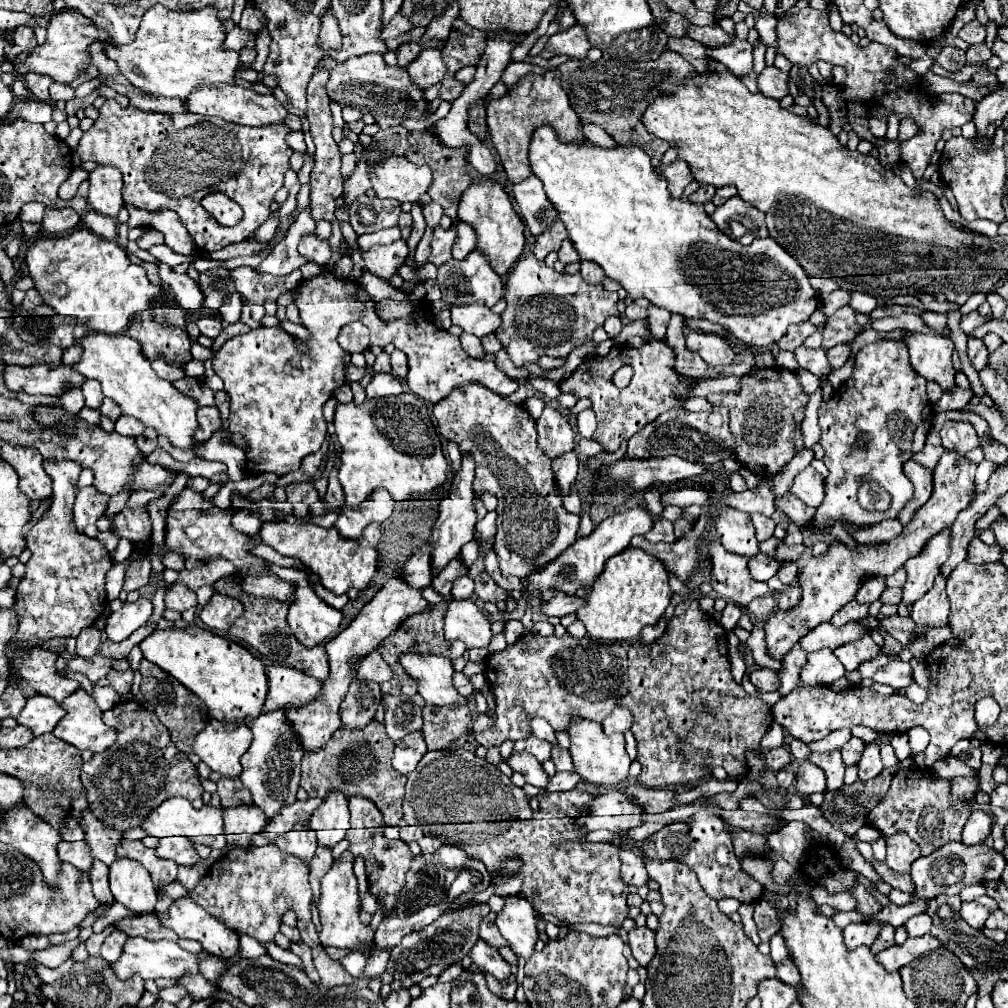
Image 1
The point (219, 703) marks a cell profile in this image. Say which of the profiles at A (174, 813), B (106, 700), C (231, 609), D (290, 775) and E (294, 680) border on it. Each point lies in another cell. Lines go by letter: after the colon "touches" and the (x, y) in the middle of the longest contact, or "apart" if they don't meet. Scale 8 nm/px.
A: apart
B: apart
C: touches (214, 632)
D: touches (253, 718)
E: touches (267, 690)

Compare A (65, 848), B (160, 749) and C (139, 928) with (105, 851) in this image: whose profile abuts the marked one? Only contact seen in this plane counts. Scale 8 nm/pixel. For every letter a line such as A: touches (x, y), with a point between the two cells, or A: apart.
A: touches (90, 848)
B: touches (103, 823)
C: apart

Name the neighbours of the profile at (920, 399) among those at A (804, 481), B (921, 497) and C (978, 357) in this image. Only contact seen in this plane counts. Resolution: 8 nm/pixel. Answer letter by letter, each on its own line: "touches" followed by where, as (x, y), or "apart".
A: touches (823, 495)
B: touches (911, 483)
C: apart

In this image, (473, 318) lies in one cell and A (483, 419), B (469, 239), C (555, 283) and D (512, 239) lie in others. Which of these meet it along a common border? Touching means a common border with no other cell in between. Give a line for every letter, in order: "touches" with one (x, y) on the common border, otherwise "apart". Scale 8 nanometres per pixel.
A: apart
B: apart
C: touches (499, 324)
D: apart

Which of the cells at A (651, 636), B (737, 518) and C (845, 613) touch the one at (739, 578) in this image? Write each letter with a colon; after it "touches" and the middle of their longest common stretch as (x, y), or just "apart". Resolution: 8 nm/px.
A: apart
B: touches (730, 551)
C: apart

